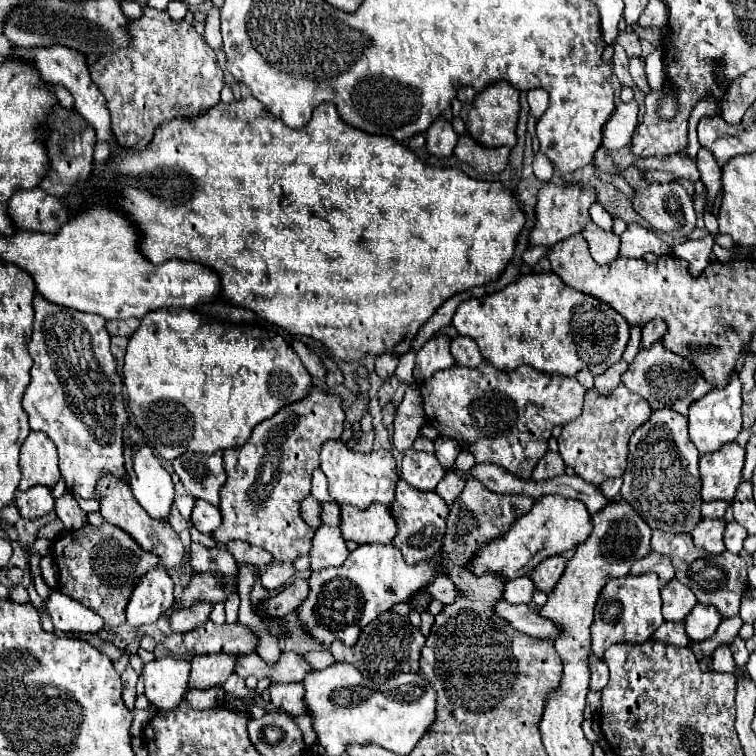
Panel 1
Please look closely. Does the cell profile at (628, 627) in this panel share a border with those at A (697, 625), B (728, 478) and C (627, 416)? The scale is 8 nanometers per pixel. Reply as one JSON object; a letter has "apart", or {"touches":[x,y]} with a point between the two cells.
{"A":"apart","B":"apart","C":"apart"}

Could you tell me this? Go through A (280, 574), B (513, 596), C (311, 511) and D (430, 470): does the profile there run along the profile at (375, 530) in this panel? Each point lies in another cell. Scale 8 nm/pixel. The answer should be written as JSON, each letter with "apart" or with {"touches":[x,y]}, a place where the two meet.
{"A":"apart","B":"apart","C":"apart","D":"apart"}

